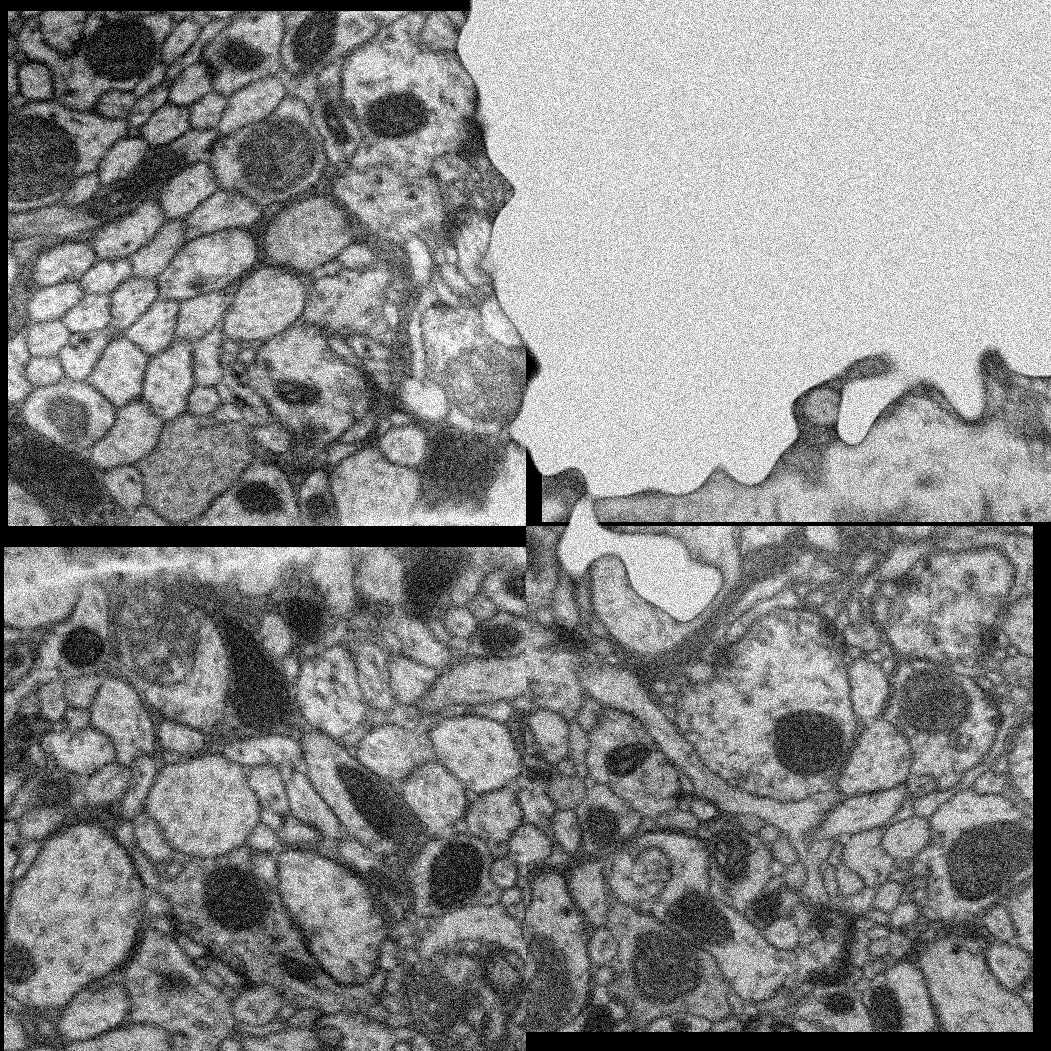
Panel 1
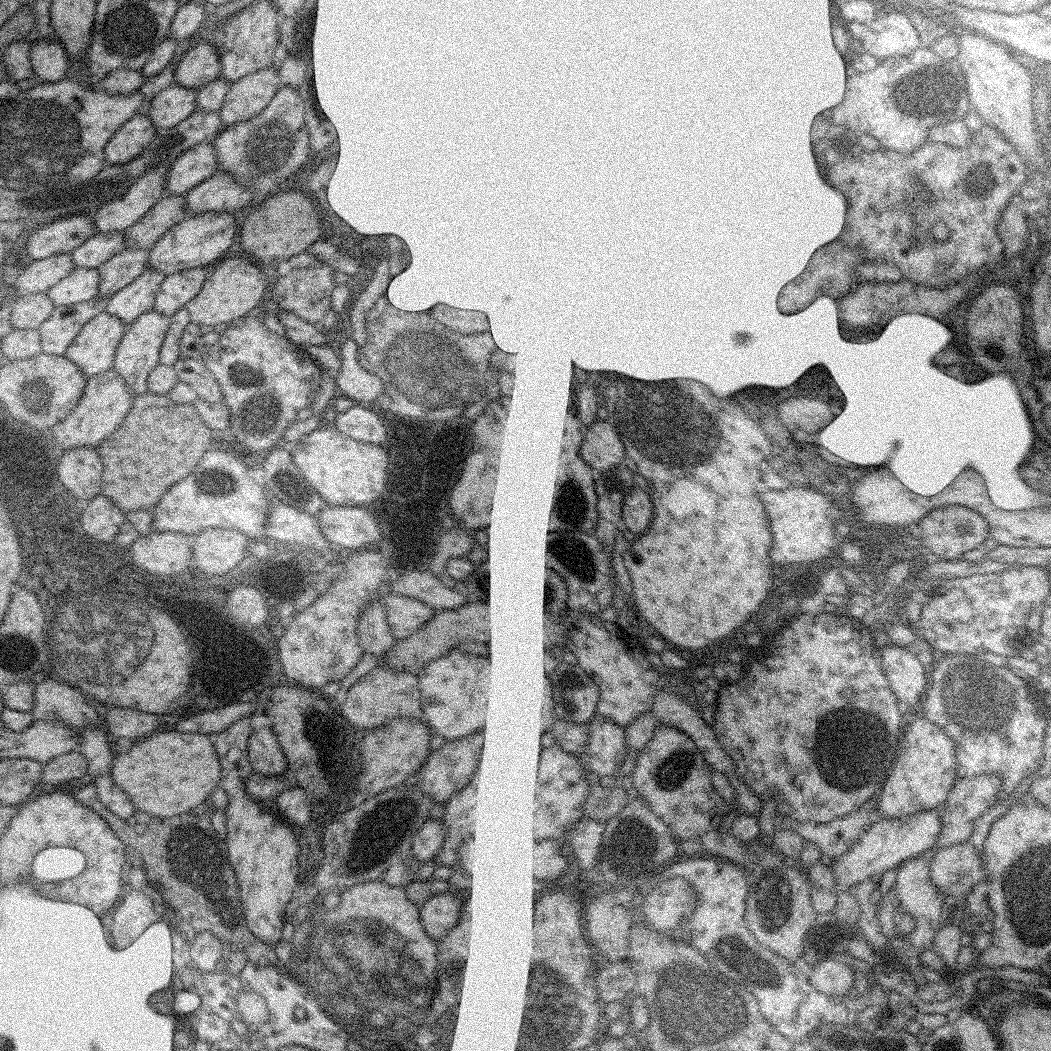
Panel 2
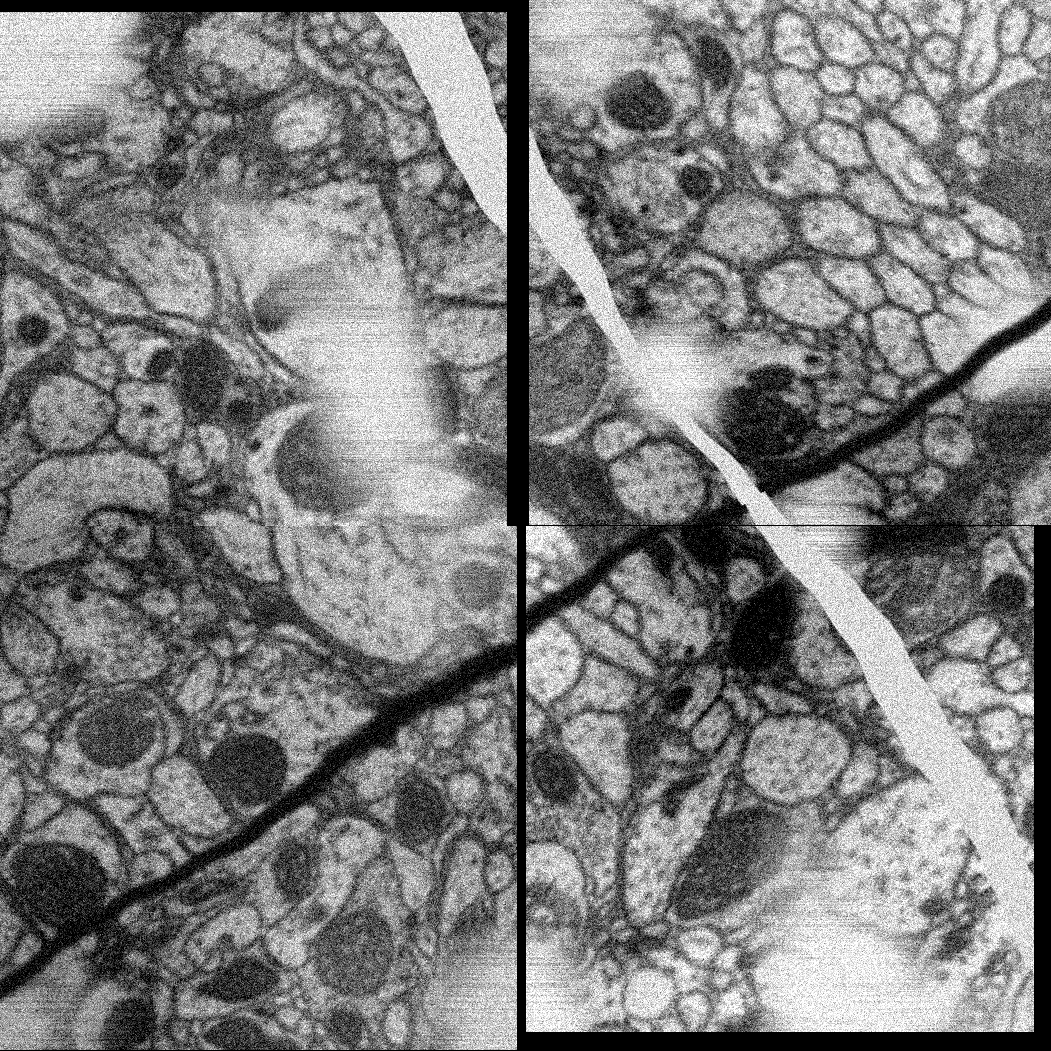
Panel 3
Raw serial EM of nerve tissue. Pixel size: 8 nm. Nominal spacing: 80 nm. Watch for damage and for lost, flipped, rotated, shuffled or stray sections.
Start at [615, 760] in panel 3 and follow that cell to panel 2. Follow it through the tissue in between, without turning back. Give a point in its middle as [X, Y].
[393, 752]

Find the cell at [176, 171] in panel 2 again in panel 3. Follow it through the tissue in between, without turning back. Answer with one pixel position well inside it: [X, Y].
[842, 145]

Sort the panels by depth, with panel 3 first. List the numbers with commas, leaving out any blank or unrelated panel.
3, 2, 1

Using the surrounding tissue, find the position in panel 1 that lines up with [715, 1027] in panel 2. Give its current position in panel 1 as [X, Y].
[679, 988]

